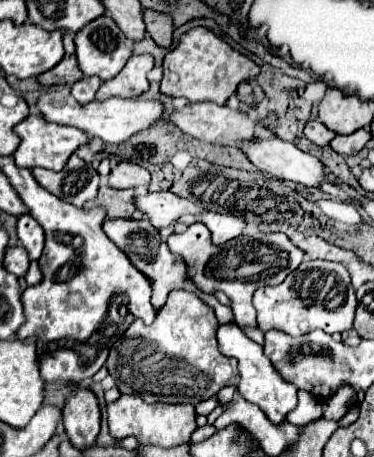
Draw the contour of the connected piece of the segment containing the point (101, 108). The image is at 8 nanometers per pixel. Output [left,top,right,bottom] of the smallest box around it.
[36,92,164,144]

